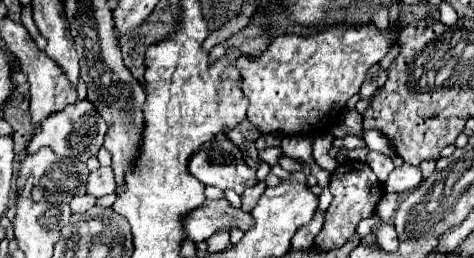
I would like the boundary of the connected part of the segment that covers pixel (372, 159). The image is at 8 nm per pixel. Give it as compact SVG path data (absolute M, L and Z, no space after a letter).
M370 151L368 157L366 157L366 163L372 167L372 171L376 173L376 177L384 183L388 173L394 169L394 163L388 155L382 155L382 153L376 153L376 151Z

